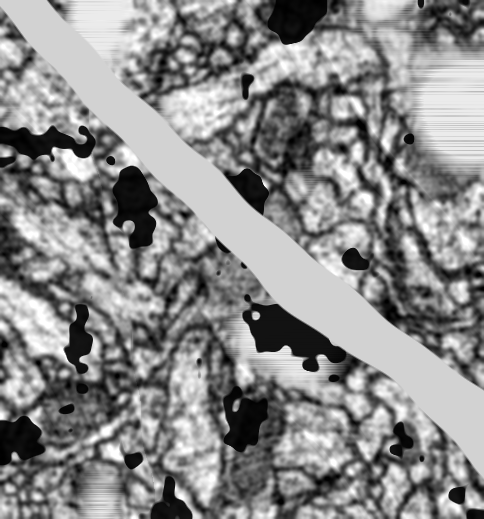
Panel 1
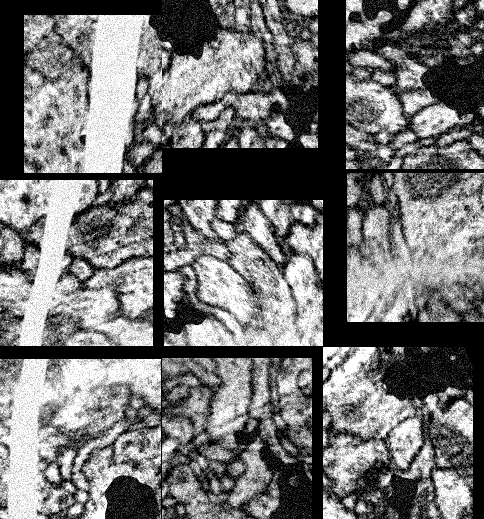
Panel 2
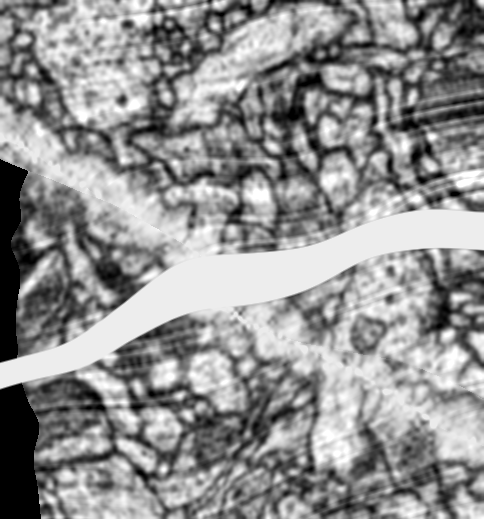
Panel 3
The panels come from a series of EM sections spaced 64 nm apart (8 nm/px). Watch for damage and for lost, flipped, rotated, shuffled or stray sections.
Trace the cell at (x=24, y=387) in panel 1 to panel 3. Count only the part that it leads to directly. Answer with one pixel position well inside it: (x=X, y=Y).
(x=163, y=429)

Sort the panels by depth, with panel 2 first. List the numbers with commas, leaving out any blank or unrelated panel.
2, 3, 1

